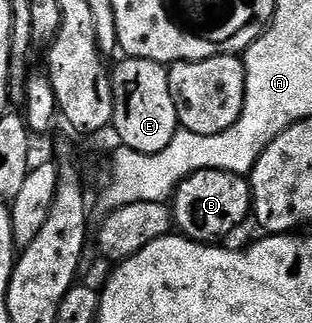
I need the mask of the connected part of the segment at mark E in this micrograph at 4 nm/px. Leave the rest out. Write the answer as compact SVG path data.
M126 57L118 66L113 66L112 80L114 83L114 123L113 132L118 132L118 137L123 146L132 151L141 153L159 153L172 143L172 139L180 128L176 115L176 103L172 103L172 91L170 90L170 74L167 66L149 61L148 59L136 59Z

